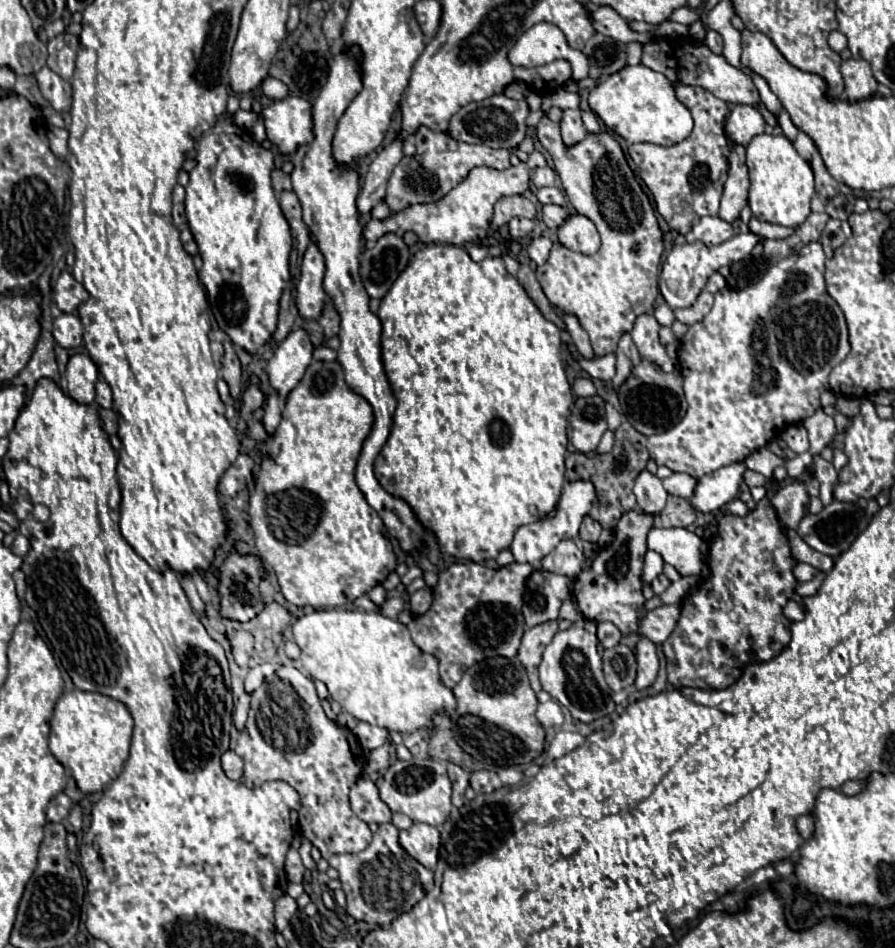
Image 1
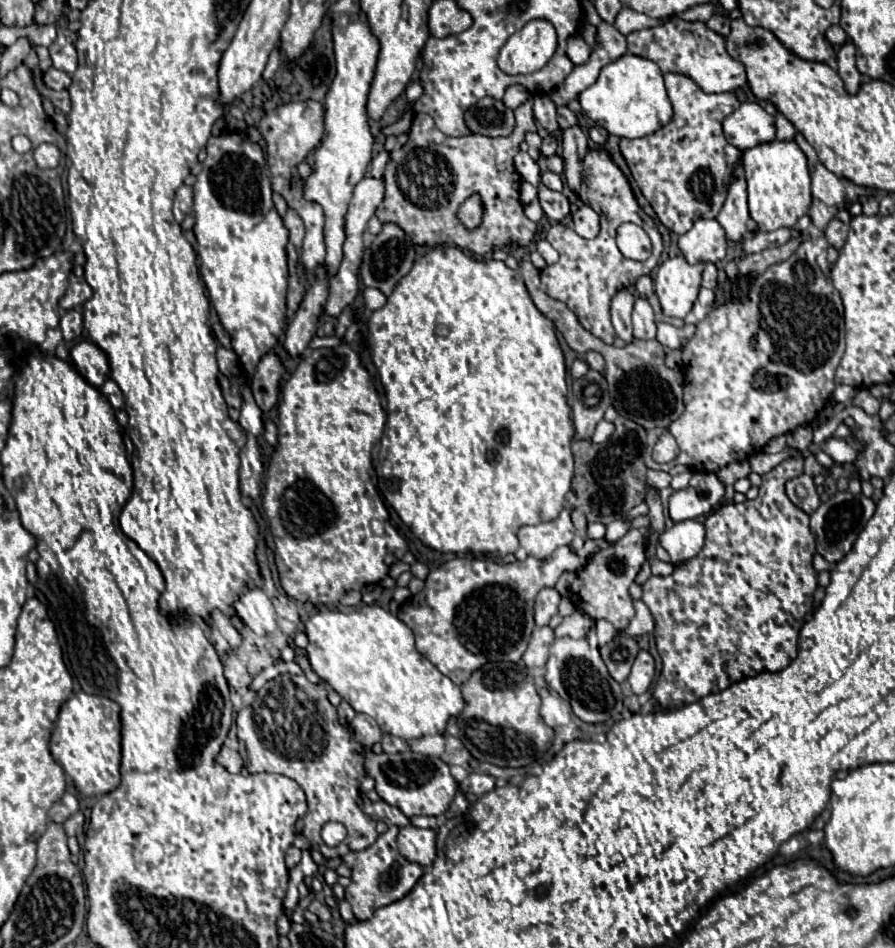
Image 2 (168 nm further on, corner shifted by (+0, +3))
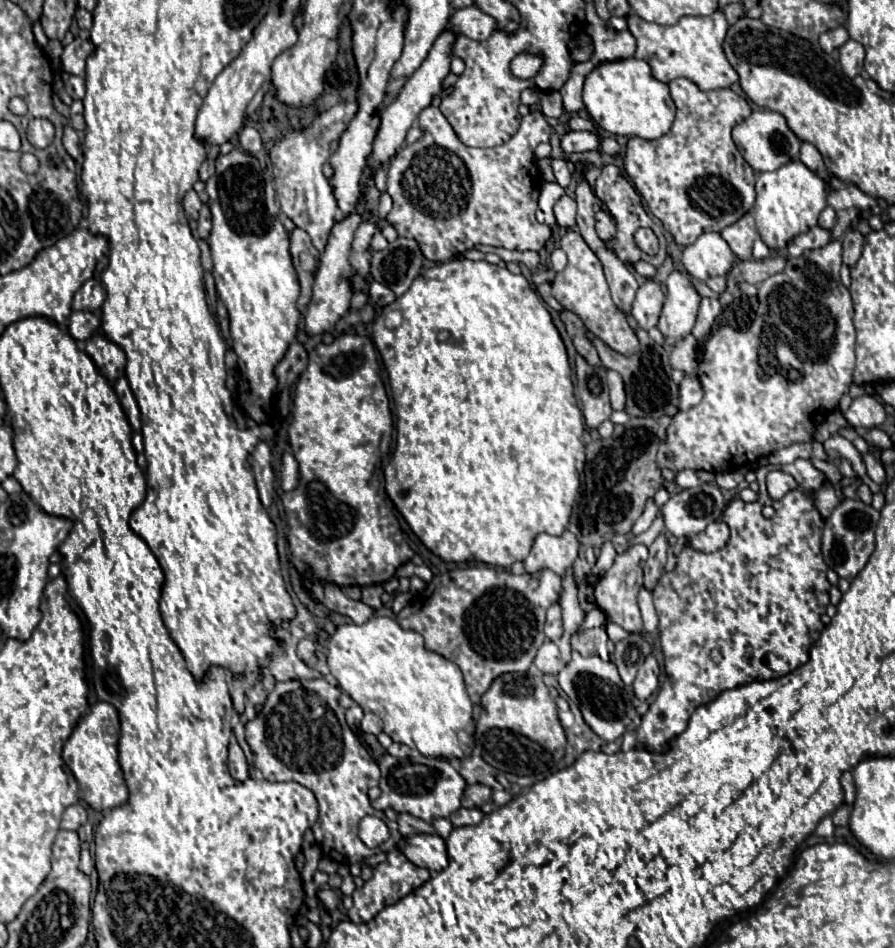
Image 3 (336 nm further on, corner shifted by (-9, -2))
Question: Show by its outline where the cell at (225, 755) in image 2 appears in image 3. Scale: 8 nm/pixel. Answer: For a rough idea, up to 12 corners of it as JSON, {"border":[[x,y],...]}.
{"border":[[235,742],[229,744],[229,772],[235,780],[249,776],[245,754]]}

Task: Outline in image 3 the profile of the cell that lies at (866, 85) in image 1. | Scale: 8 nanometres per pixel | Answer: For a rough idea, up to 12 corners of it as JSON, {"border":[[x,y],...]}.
{"border":[[855,40],[839,48],[849,78],[863,70],[865,48]]}

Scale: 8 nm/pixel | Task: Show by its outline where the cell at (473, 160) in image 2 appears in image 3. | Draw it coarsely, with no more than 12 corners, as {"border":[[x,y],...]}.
{"border":[[439,108],[391,162],[387,222],[445,262],[539,252],[539,110],[469,148]]}

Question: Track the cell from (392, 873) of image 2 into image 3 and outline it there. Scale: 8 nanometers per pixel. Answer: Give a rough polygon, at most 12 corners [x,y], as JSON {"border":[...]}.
{"border":[[399,848],[353,892],[351,922],[365,924],[431,878]]}

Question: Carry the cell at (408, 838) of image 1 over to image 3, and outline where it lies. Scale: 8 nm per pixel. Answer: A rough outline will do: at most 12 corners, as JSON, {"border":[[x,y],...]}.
{"border":[[437,834],[405,838],[403,852],[415,866],[441,872],[449,862]]}

